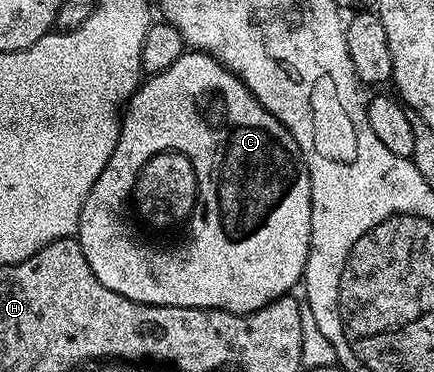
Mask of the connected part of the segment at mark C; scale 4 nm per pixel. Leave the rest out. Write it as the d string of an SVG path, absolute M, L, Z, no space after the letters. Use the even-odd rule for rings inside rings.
M185 51L171 67L167 67L162 73L146 76L138 85L133 96L129 98L128 105L123 110L121 118L121 130L119 139L115 143L115 151L111 151L111 159L107 159L107 167L99 171L99 179L95 179L95 187L91 187L91 195L87 195L87 203L83 203L81 218L77 224L75 234L83 247L83 255L87 255L87 263L91 271L95 271L95 279L103 283L103 287L111 287L111 291L119 291L132 301L147 303L148 305L174 305L175 307L187 307L188 309L222 309L228 313L254 313L267 303L284 297L294 292L293 288L302 284L305 275L305 264L309 258L309 240L311 239L311 183L309 172L305 169L305 161L301 158L299 147L295 139L255 99L255 95L245 84L240 81L231 70L223 67L210 53L200 51ZM179 152L191 161L197 176L198 191L197 203L187 221L189 226L189 238L182 245L174 249L156 249L153 245L144 245L141 241L133 238L133 229L125 218L125 204L130 204L135 187L136 177L140 169L156 153Z

